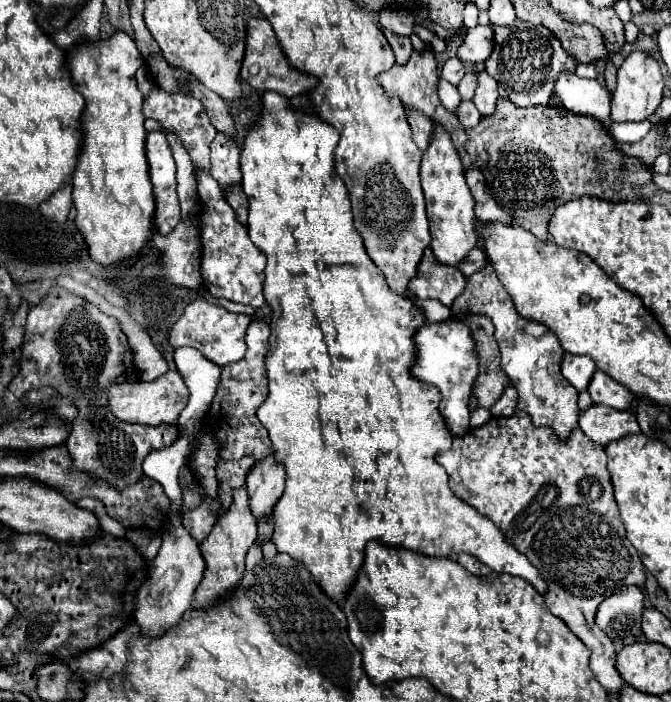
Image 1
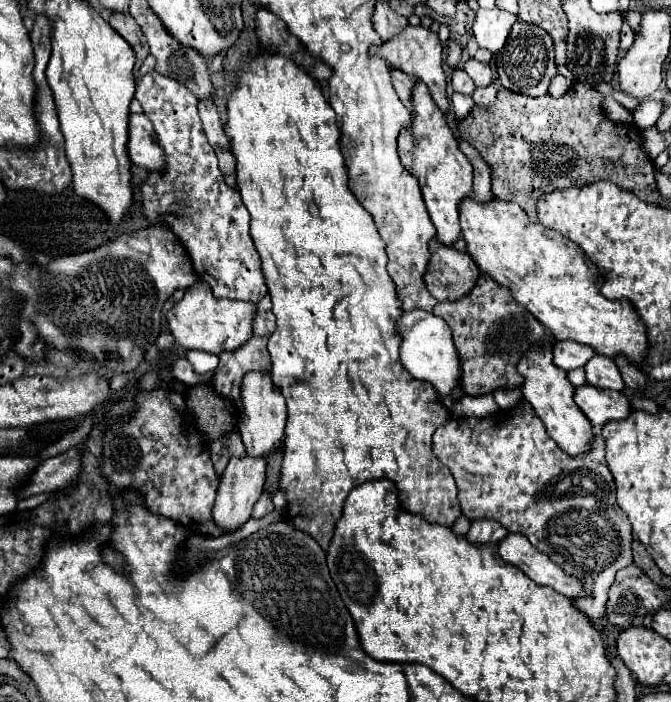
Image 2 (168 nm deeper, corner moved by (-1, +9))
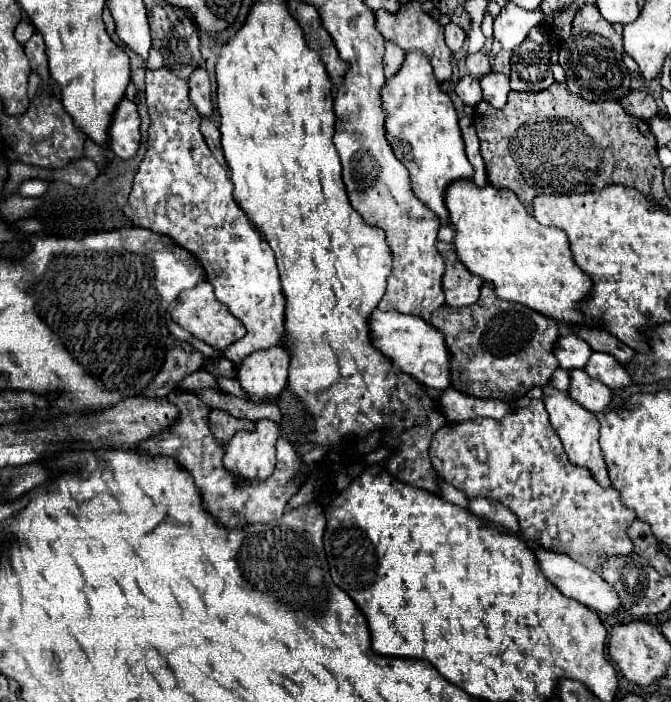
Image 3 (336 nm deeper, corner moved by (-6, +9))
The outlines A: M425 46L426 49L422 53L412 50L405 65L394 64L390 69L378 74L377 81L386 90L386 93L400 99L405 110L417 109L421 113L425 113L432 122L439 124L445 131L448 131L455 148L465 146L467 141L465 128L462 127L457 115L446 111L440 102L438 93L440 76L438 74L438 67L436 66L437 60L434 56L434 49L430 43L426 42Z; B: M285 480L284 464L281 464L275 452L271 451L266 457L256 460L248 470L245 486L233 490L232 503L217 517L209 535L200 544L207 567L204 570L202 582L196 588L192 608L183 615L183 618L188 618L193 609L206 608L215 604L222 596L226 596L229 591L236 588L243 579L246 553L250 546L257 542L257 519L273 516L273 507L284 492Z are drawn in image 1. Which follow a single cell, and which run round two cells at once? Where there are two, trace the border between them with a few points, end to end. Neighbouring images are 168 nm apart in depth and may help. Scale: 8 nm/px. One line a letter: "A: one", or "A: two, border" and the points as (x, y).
A: one
B: two, border (245, 485), (248, 493), (249, 509), (256, 519)

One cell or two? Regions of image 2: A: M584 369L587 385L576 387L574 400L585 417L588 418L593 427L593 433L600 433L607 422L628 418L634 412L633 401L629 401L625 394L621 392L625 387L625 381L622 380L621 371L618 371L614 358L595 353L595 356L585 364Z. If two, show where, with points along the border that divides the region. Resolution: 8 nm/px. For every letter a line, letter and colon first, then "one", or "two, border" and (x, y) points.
A: two, border (587, 383), (603, 389), (620, 391)

